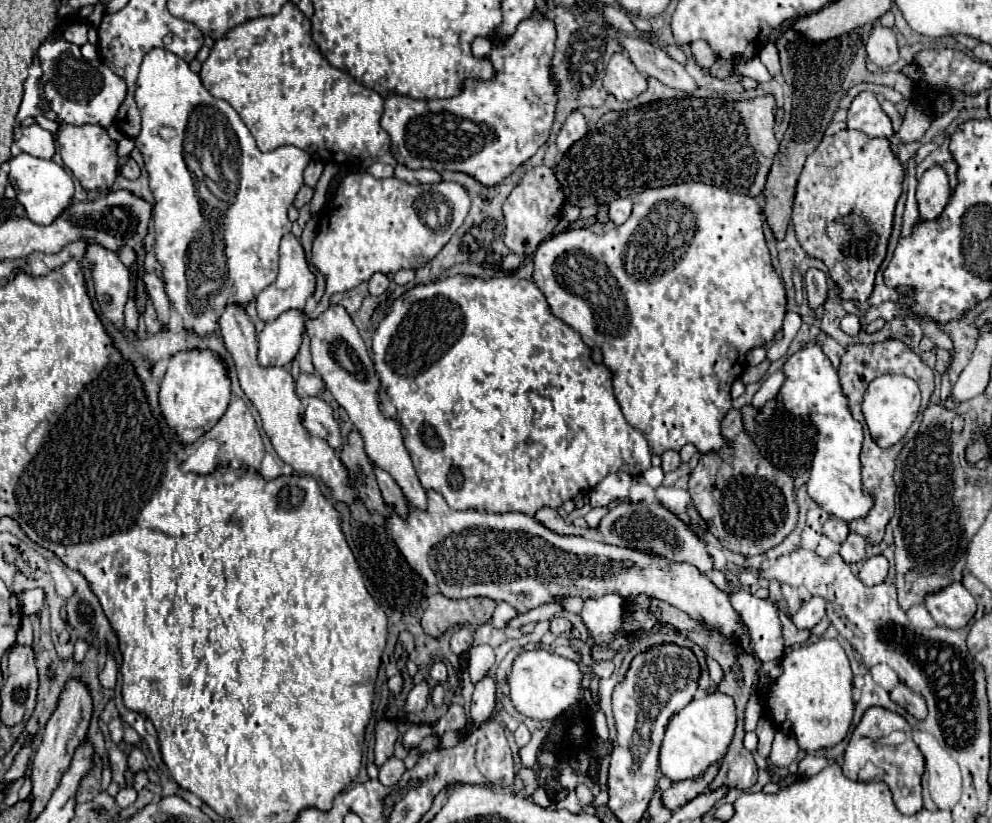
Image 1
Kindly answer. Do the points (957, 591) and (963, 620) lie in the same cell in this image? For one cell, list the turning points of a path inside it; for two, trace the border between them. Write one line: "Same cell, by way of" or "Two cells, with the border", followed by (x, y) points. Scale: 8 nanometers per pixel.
Same cell, by way of (969, 615)

